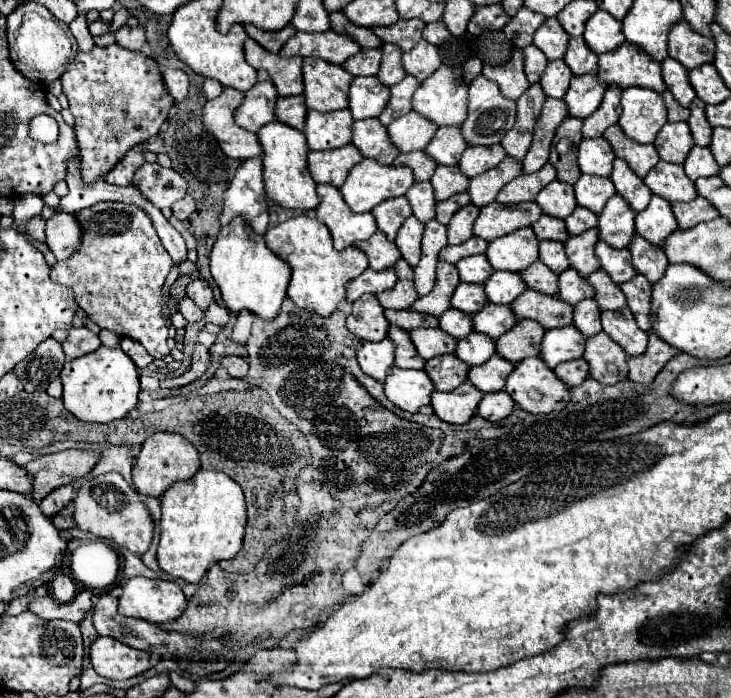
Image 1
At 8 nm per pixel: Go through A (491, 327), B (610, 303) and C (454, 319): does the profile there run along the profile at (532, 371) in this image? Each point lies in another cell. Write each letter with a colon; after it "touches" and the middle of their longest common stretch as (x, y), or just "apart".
A: apart
B: apart
C: apart

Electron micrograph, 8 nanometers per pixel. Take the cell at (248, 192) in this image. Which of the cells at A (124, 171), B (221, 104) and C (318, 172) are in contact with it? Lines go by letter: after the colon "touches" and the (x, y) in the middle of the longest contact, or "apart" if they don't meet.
A: apart
B: touches (252, 157)
C: apart

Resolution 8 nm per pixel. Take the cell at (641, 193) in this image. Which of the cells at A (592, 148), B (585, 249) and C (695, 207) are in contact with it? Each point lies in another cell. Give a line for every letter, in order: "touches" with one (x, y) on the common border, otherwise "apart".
A: touches (612, 167)
B: apart
C: apart

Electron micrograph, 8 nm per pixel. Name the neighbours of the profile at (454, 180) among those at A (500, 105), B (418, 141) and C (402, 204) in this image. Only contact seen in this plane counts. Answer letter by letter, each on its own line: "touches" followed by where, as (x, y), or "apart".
A: apart
B: apart
C: apart

